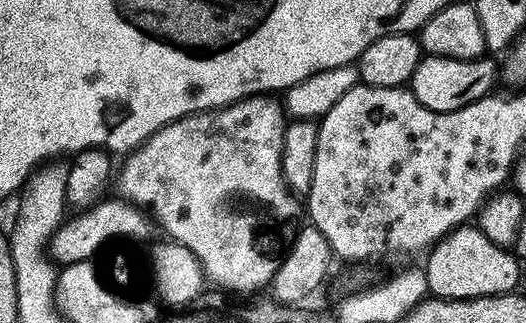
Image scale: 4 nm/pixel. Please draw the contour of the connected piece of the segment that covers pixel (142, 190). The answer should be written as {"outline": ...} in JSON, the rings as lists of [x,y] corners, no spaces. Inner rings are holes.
{"outline":[[[255,94],[252,98],[241,98],[233,102],[231,106],[222,106],[219,110],[202,110],[199,114],[189,114],[164,128],[157,130],[147,142],[137,146],[136,149],[125,155],[122,171],[117,171],[116,186],[123,199],[131,206],[141,208],[148,212],[149,217],[155,223],[162,225],[162,230],[167,239],[179,242],[184,248],[188,248],[196,256],[196,260],[202,265],[202,273],[210,278],[223,291],[226,290],[258,290],[261,286],[269,287],[274,280],[274,274],[278,270],[280,251],[293,239],[298,222],[298,210],[300,214],[300,202],[286,185],[282,175],[282,145],[284,134],[288,125],[288,114],[283,103],[278,102],[274,96]]]}

